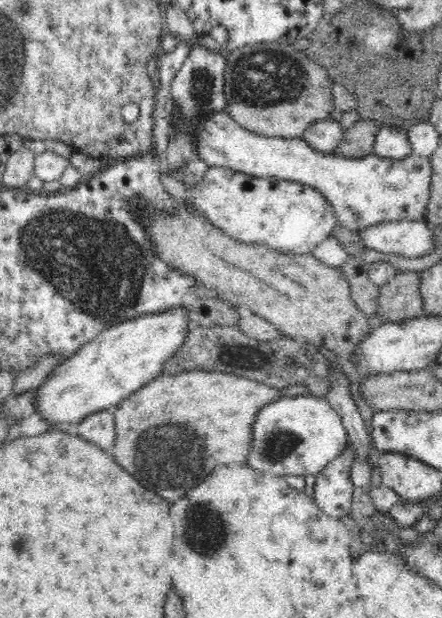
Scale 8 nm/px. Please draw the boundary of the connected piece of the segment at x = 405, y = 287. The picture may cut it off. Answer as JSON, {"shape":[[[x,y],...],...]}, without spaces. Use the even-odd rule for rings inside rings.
{"shape":[[[396,272],[380,288],[375,323],[398,323],[425,314],[420,293],[420,272]]]}

